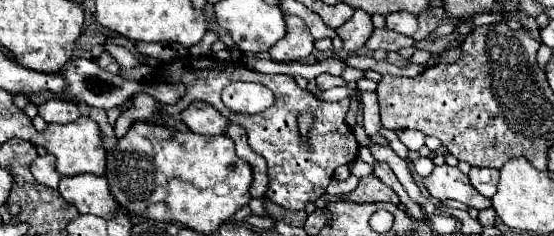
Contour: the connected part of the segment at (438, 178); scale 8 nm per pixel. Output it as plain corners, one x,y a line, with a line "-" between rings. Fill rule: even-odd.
450,165
436,167
428,177
424,177
424,185
430,191
430,195
440,199
442,203
454,199
474,209
492,207
492,201
480,195
458,167
450,167

